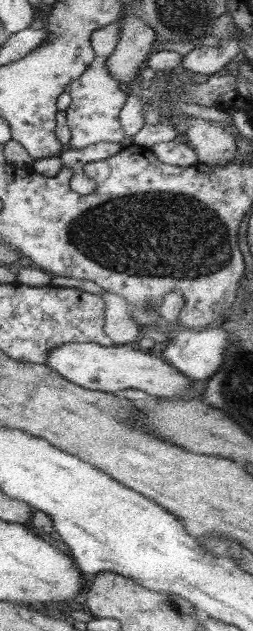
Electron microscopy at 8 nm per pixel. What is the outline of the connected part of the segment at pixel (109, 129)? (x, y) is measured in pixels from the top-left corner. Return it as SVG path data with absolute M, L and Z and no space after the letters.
M113 22L108 27L95 30L91 35L91 46L95 56L89 68L75 81L72 81L64 92L69 93L72 103L65 110L71 140L68 148L84 149L96 142L121 143L125 140L119 113L126 102L127 95L122 91L120 83L114 80L106 67L107 57L114 51L120 37L120 22Z

